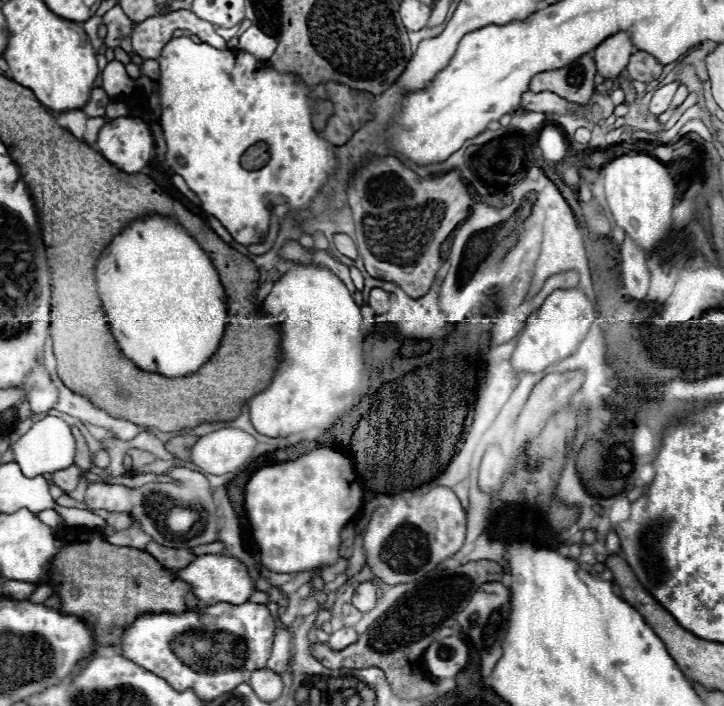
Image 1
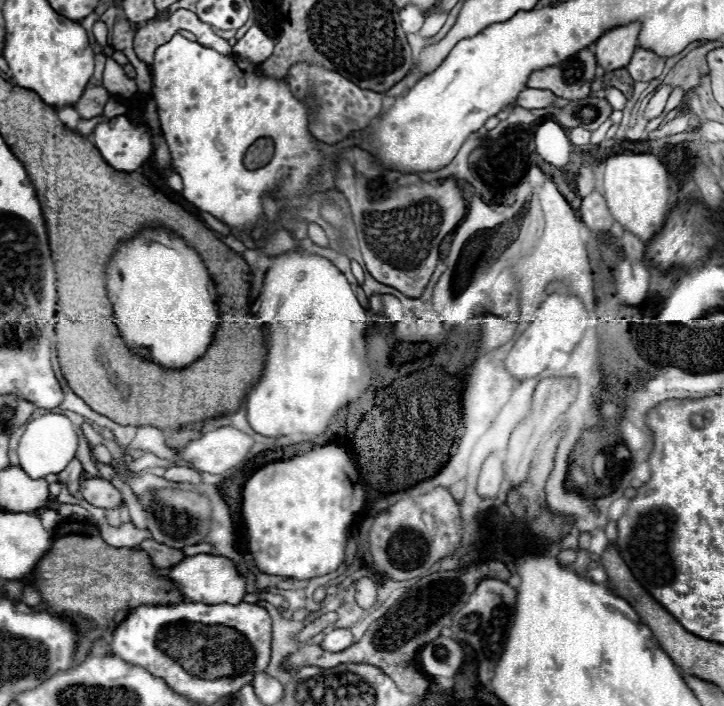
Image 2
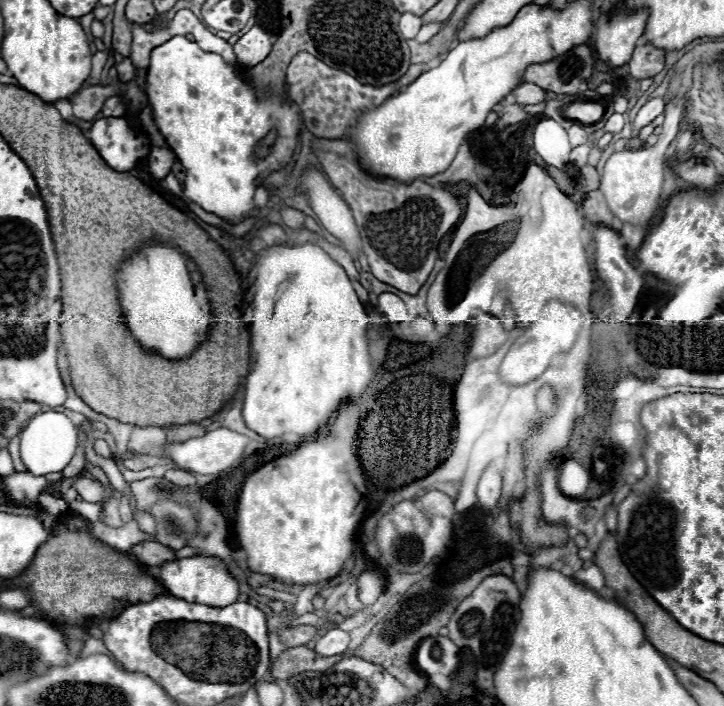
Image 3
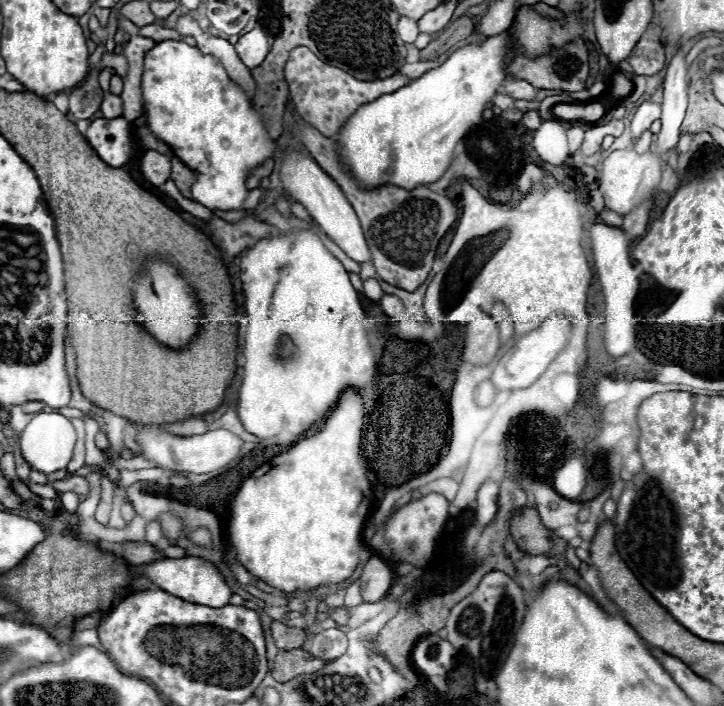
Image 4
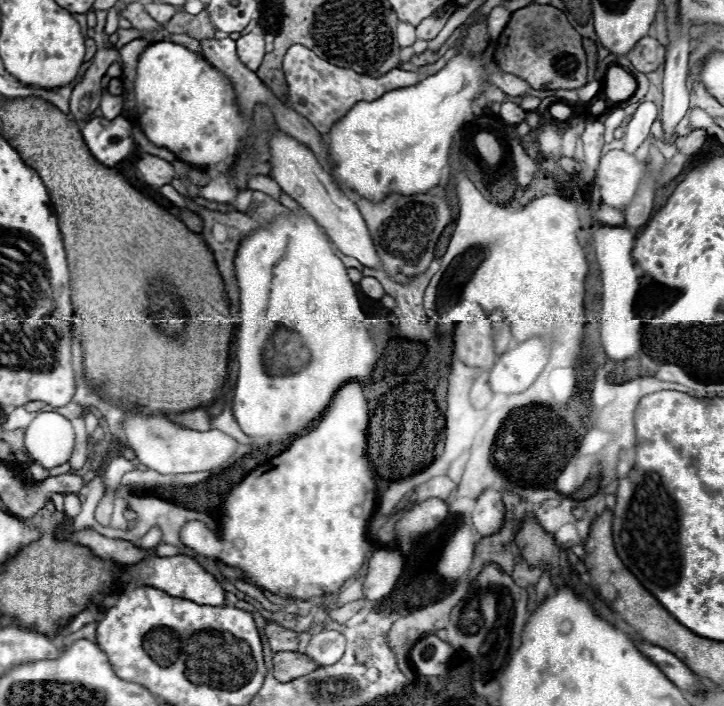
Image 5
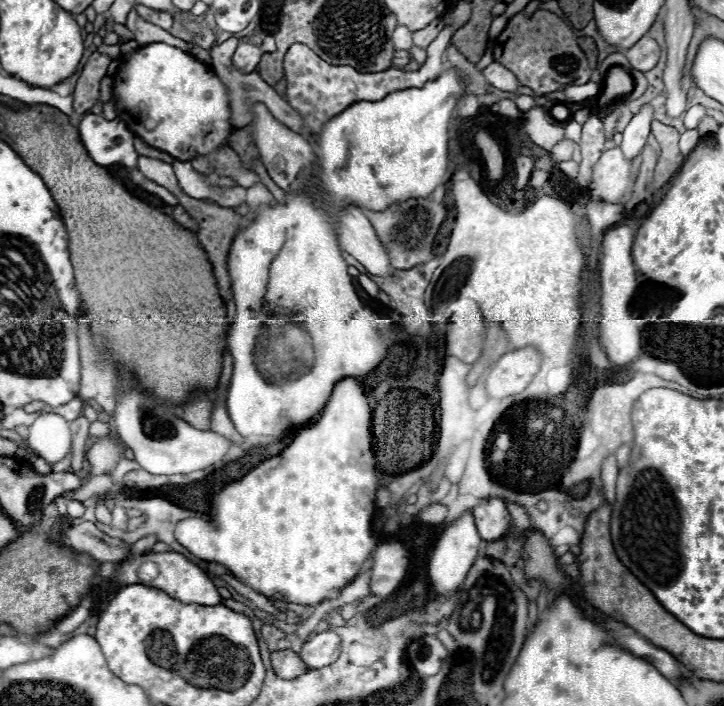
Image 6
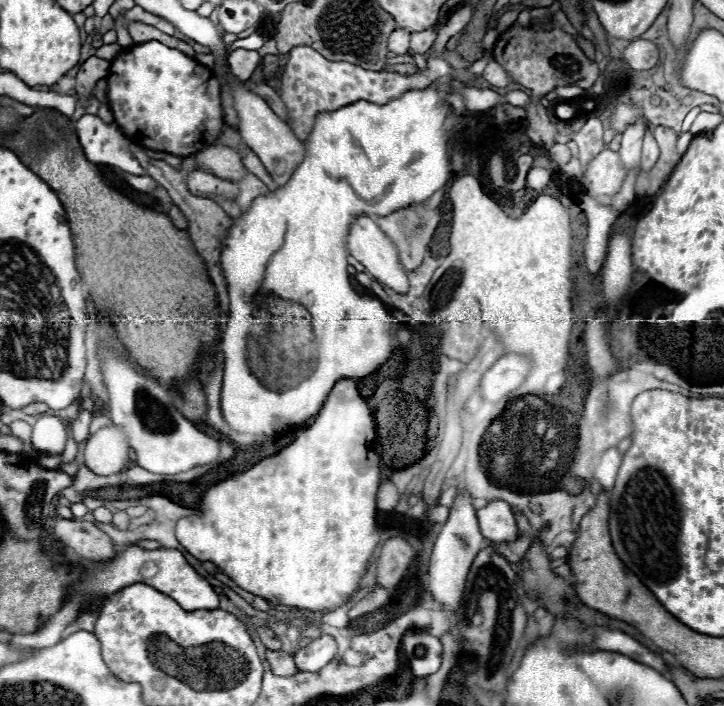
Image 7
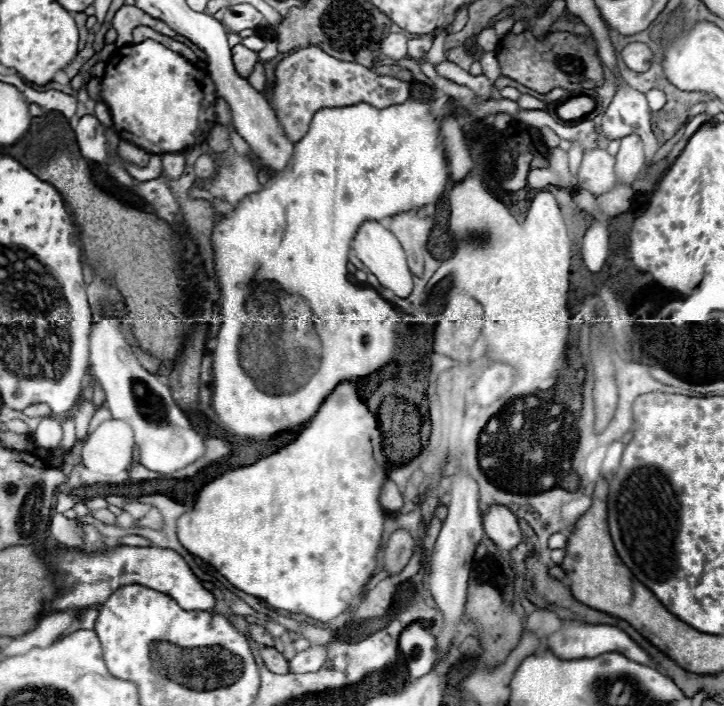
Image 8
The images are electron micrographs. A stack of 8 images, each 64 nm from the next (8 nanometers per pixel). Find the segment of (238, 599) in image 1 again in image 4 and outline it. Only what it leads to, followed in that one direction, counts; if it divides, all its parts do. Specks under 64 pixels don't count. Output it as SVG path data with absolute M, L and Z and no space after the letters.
M184 556L184 558L162 558L156 562L150 562L144 566L146 568L146 578L160 590L166 590L172 596L178 596L182 600L202 604L202 606L212 606L220 608L226 606L232 592L228 584L224 582L222 574L206 560L194 558L194 556Z

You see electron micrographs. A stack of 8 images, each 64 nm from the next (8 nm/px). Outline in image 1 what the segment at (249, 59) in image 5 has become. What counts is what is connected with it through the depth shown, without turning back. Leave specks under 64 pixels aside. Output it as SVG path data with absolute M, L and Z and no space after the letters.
M250 26L242 36L240 36L240 44L236 50L248 52L252 56L256 56L258 60L268 60L274 50L276 50L276 40L266 36L258 26Z

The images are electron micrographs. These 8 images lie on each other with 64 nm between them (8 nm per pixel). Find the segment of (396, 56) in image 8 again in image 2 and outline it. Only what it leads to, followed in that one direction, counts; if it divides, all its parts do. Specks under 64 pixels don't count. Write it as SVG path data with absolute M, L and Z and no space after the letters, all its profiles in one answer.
M408 6L408 8L400 10L400 20L402 20L402 28L404 28L406 34L416 34L422 28L424 18L426 18L426 14L420 12L414 6Z

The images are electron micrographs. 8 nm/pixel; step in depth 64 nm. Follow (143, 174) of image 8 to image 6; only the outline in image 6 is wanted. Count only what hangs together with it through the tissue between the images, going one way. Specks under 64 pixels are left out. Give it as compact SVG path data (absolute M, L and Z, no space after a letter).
M86 114L80 120L78 130L82 144L96 164L122 164L128 168L136 166L138 154L132 148L132 132L120 118L106 120L96 114Z

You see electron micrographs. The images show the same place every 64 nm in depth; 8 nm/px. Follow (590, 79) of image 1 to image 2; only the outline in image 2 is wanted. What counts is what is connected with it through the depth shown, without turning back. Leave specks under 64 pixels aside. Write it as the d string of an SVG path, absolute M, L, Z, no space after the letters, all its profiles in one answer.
M584 48L558 66L534 70L528 78L528 86L550 90L556 96L568 100L580 100L590 94L590 82L594 78L594 70L596 70L594 52Z

